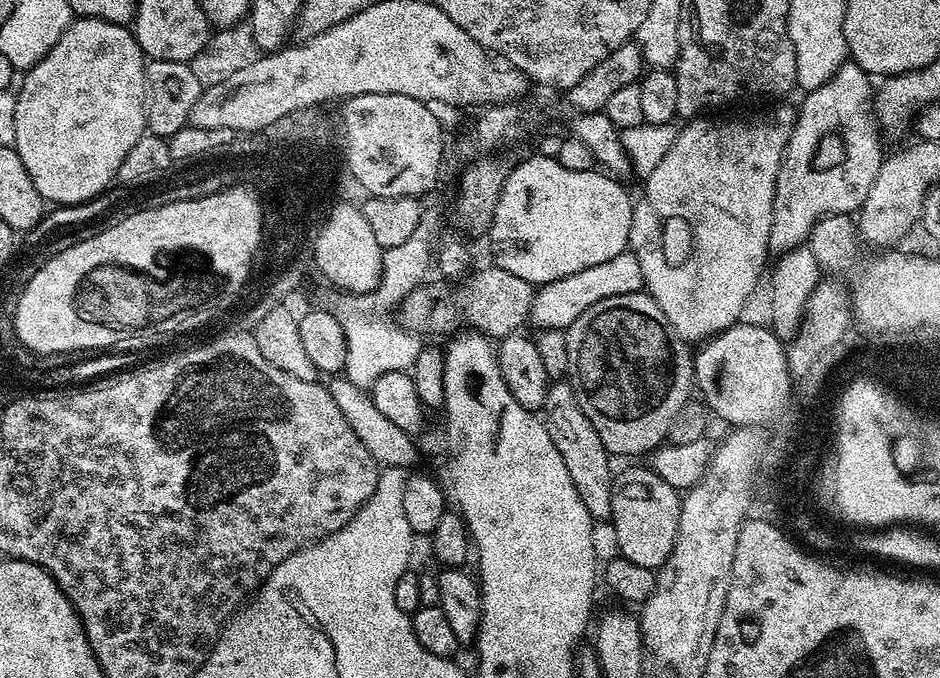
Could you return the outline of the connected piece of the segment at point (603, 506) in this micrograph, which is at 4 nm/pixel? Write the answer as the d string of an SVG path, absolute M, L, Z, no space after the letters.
M560 378L549 383L542 412L544 425L548 427L554 446L558 446L558 454L562 454L562 462L566 462L566 471L570 474L570 482L574 482L574 490L578 490L578 498L582 498L582 506L586 506L593 521L611 521L613 461L606 446L602 446L602 438L598 438L598 430L594 430L590 418L582 414L582 406L578 406L578 394L574 394L567 379Z

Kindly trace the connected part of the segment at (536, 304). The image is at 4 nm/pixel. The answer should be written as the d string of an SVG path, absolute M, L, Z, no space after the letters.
M629 250L619 252L610 262L598 262L598 266L590 266L586 270L578 270L578 274L570 274L566 278L558 278L549 284L541 284L536 288L536 297L532 303L531 323L537 329L567 328L594 302L602 298L614 298L618 294L630 294L641 291L645 287L642 269L638 258Z

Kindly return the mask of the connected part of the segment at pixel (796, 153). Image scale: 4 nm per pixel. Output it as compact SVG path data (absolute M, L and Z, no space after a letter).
M847 60L797 107L795 126L775 175L769 253L801 247L821 217L855 213L865 202L884 159L870 82L869 73Z

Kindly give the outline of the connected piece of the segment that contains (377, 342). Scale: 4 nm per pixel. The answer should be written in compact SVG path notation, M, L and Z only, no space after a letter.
M431 206L422 210L414 234L398 246L383 249L382 274L378 286L372 292L352 294L347 297L345 308L335 309L338 322L346 334L346 366L343 375L348 377L354 386L371 390L382 374L391 372L408 372L415 366L415 359L422 349L421 337L392 321L391 312L401 307L402 302L415 293L429 279L428 267L434 264L434 244L432 235L440 226L440 212Z

